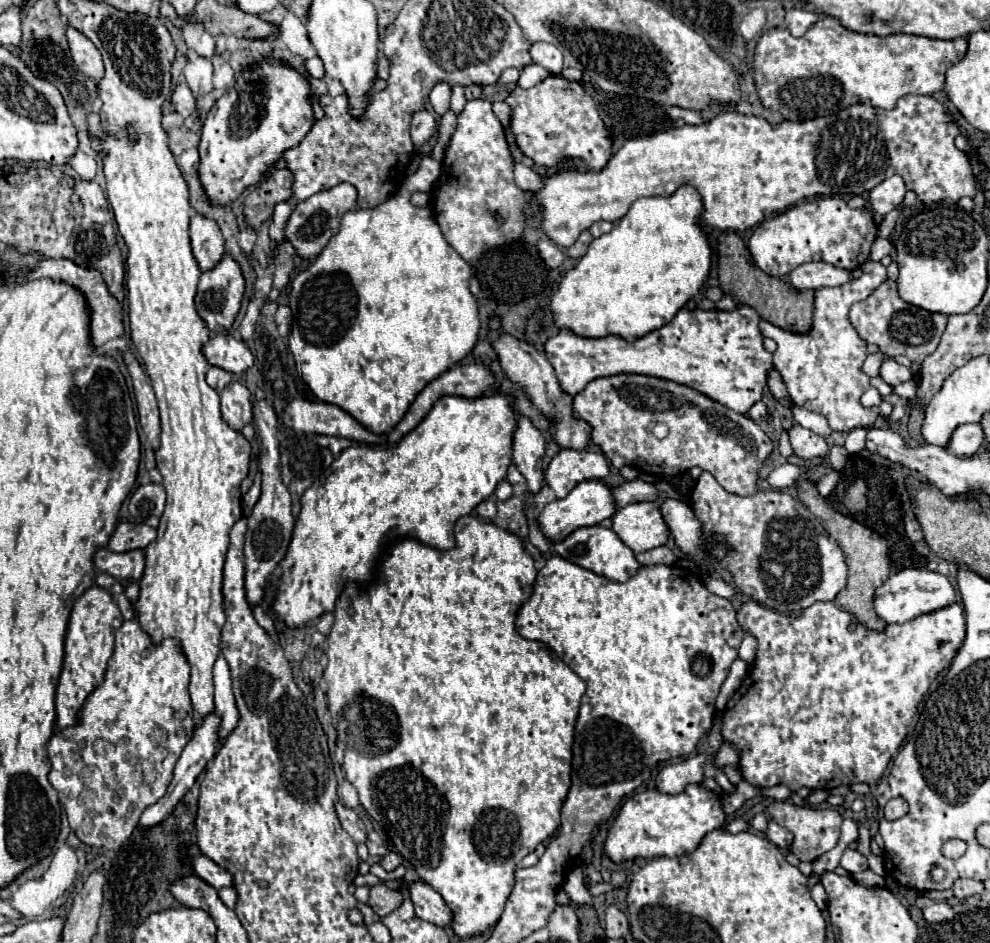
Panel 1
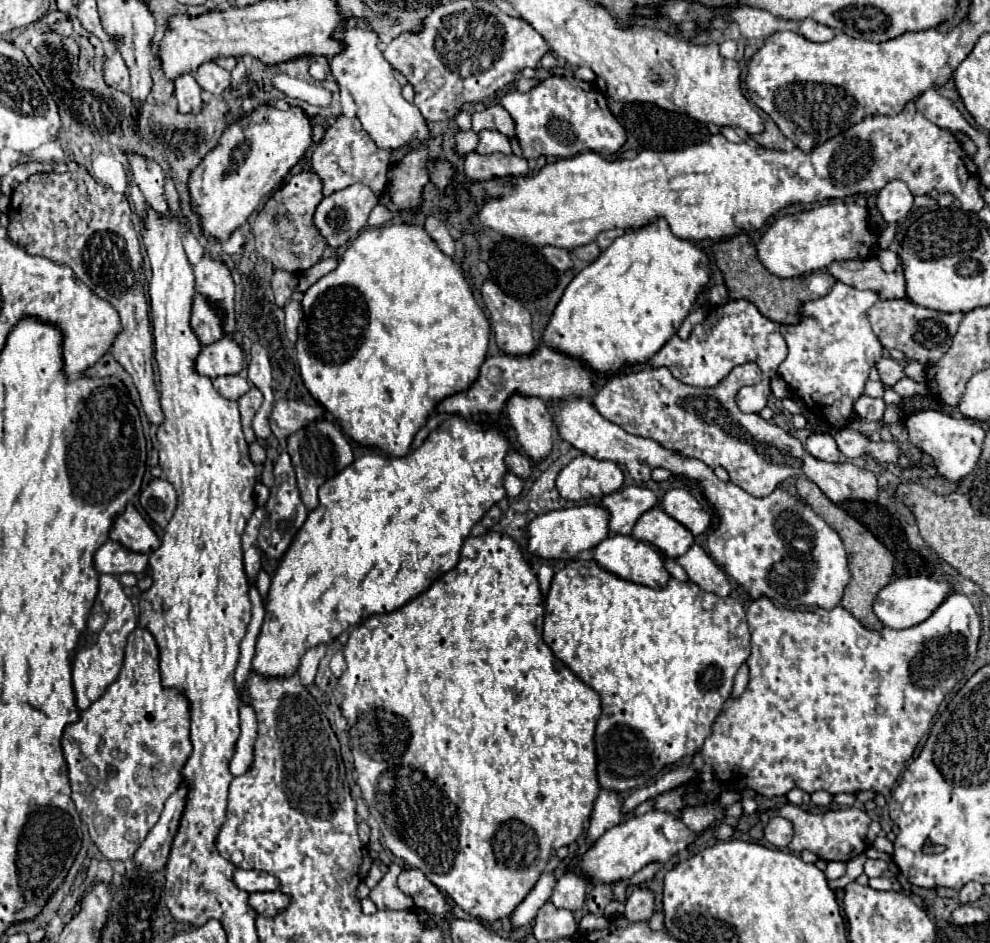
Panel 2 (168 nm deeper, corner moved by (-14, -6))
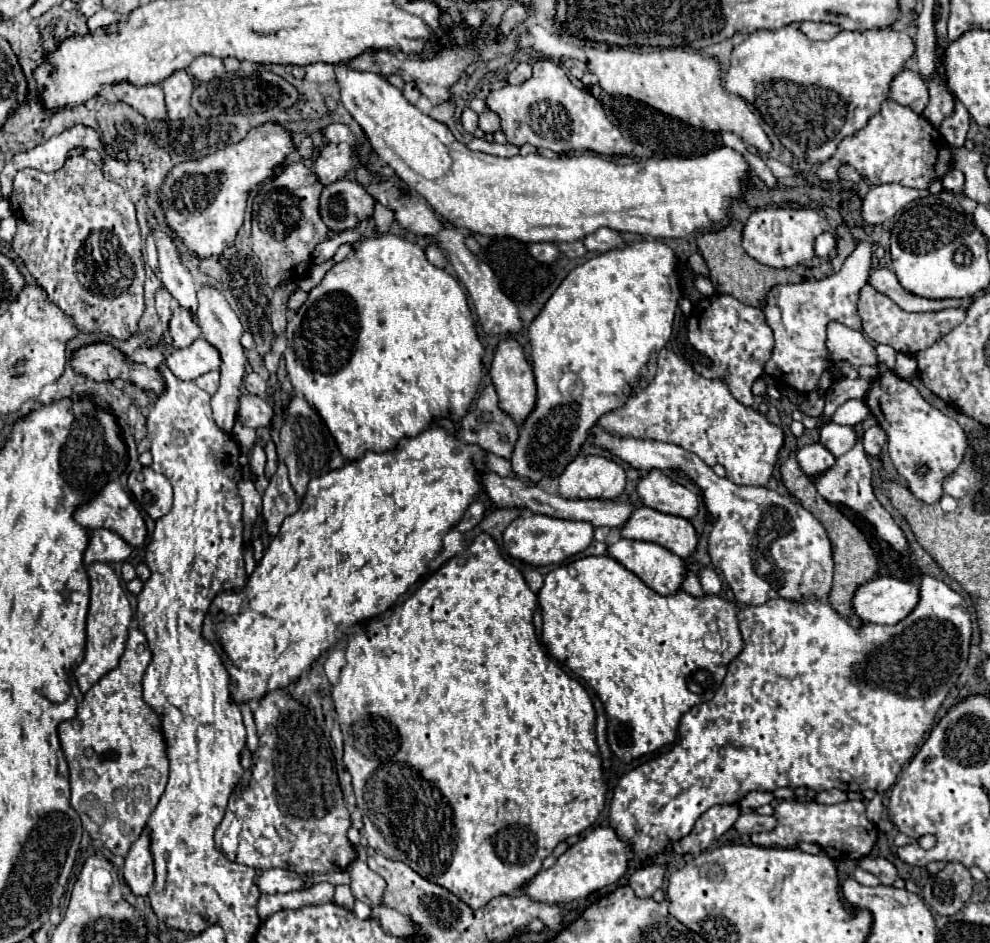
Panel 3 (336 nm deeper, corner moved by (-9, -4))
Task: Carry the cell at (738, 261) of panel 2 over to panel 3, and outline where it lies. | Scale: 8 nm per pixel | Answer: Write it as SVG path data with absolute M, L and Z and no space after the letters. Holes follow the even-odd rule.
M730 222L718 232L706 232L696 236L698 252L706 260L706 266L710 270L710 280L716 286L716 292L734 296L736 300L742 300L742 304L750 304L756 308L762 308L766 300L766 292L776 286L776 284L792 284L792 282L802 282L804 274L802 268L806 266L796 266L796 268L770 268L764 264L758 264L754 258L746 256L742 248L742 224L740 222Z

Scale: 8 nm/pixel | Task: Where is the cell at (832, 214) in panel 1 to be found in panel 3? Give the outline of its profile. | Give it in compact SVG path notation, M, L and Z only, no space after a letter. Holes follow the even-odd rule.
M762 208L750 214L742 232L742 246L746 254L770 268L790 268L814 258L814 238L830 230L828 220L818 210L808 208Z

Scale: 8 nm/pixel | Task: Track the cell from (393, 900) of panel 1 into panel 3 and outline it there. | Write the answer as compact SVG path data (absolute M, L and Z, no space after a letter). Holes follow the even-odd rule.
M354 860L348 868L350 874L350 888L356 900L374 906L374 904L382 904L382 892L386 888L386 882L382 880L382 876L378 876L374 870L368 868L366 862Z

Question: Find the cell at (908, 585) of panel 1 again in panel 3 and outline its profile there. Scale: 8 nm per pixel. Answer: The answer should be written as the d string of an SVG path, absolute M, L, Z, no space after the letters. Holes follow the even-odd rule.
M876 576L856 588L852 608L862 622L898 624L918 604L918 586L892 576Z

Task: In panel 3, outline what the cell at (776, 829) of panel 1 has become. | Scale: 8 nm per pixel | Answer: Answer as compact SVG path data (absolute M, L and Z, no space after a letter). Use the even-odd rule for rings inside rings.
M748 812L748 814L740 814L734 828L740 834L758 834L774 828L774 824L776 824L774 816L760 816L756 812Z

